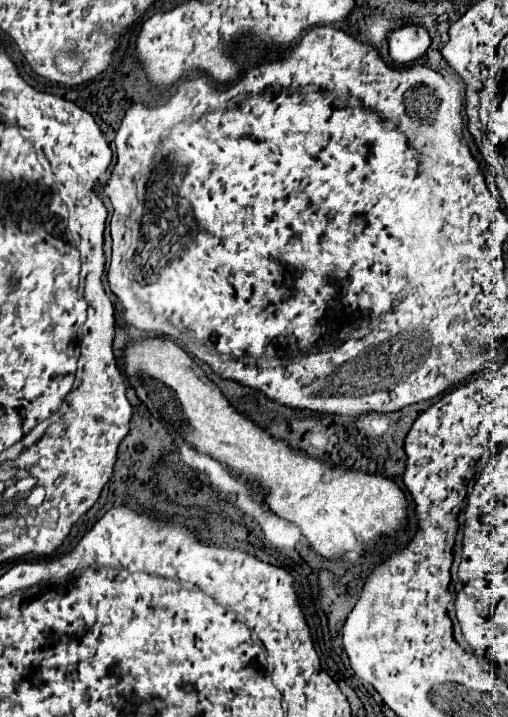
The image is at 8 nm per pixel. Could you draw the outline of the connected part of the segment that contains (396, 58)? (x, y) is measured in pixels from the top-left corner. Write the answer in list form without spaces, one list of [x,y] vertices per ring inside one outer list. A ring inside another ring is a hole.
[[[407,24],[387,34],[389,56],[395,64],[409,64],[425,56],[431,36],[421,24]]]

